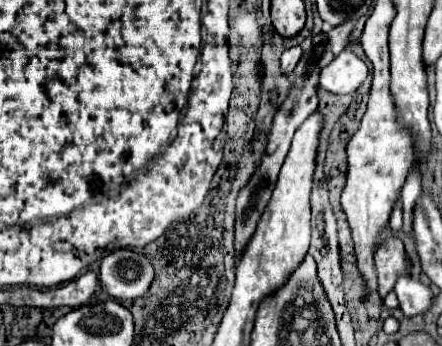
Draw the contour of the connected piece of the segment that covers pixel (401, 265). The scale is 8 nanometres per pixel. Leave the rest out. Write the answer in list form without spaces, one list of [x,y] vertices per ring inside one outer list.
[[[386,238],[376,248],[374,262],[376,262],[376,272],[378,272],[378,294],[380,294],[380,300],[384,300],[400,276],[406,276],[406,274],[410,276],[402,240]]]

